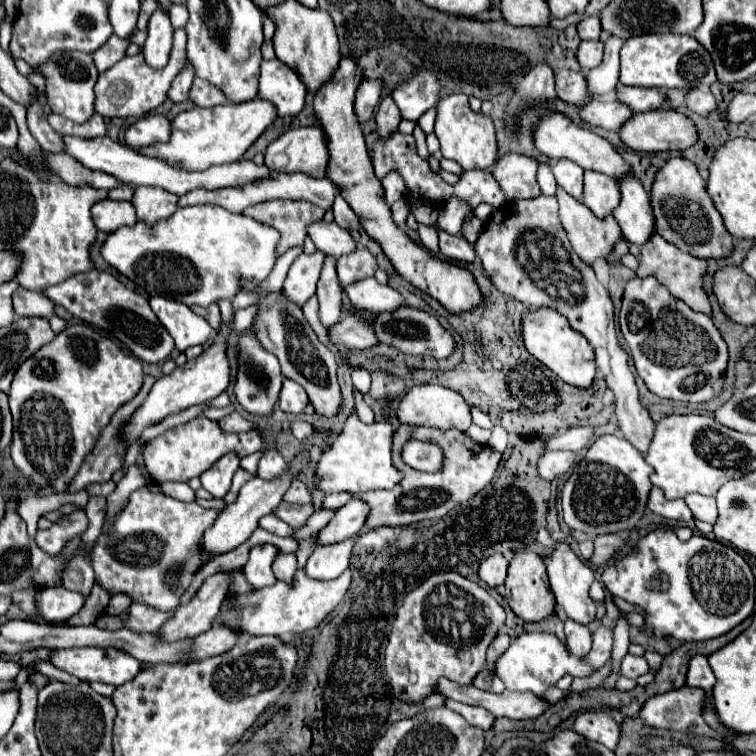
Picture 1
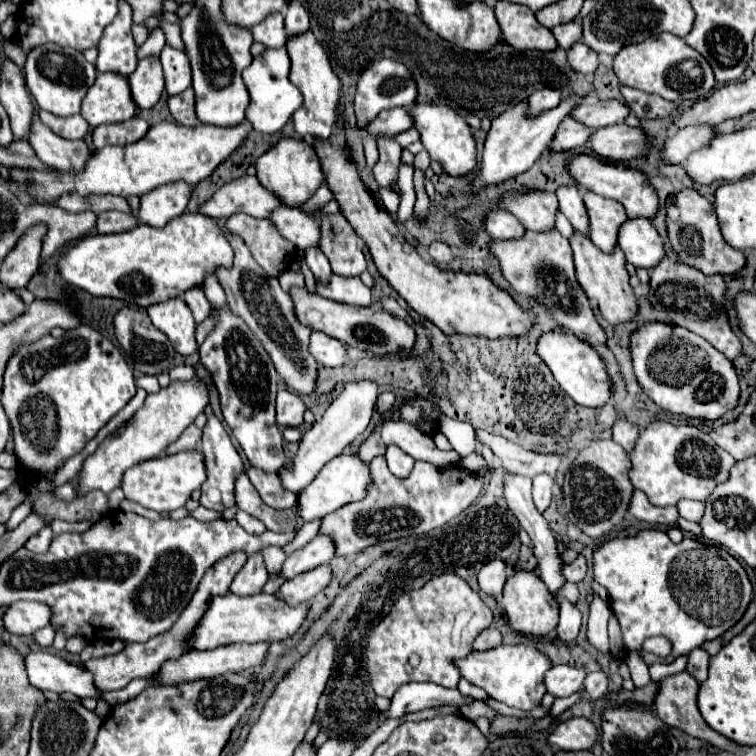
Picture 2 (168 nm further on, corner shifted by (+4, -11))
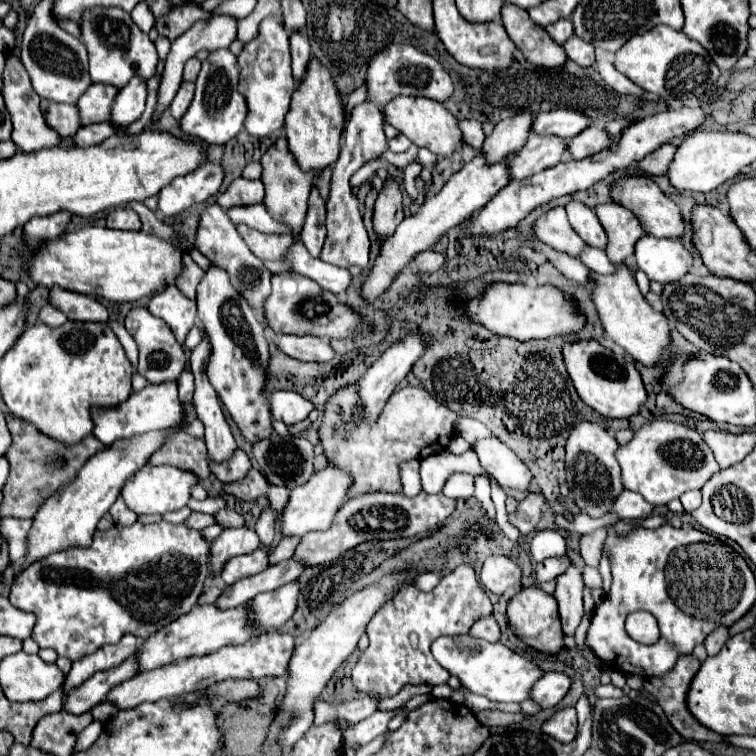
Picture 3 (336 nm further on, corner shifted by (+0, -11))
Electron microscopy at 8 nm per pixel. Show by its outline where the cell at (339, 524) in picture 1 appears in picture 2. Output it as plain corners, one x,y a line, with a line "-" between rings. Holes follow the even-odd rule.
316,536
312,542
306,544
306,548
300,548
300,552
292,552
284,560
278,576
284,580
290,580
316,566
328,564
332,558
334,558
332,540
328,540
328,536

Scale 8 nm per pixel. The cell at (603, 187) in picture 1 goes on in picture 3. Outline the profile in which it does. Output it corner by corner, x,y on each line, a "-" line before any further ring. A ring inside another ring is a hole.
606,202
596,206
598,220
608,236
606,254
610,262
622,264
630,254
634,254
634,244
646,232
640,228
640,222
632,212
616,202

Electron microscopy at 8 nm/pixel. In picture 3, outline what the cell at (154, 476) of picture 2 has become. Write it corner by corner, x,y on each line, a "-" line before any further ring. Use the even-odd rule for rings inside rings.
144,466
140,472
136,472
122,488
122,498
130,510
136,514
166,514
180,510
190,500
190,490
200,482
198,476
192,476
192,472
184,472
180,468
172,466

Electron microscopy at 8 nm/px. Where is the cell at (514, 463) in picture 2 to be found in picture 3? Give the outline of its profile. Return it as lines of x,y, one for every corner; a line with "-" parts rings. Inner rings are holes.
458,418
458,428
462,432
462,438
468,444
474,444
476,440
486,440
486,438
496,438
482,422
472,420
472,418

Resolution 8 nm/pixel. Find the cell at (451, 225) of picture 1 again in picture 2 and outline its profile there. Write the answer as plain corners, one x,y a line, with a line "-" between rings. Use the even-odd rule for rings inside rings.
502,210
488,214
484,226
494,240
514,240
514,238
522,238
526,232
526,228
510,212
502,212

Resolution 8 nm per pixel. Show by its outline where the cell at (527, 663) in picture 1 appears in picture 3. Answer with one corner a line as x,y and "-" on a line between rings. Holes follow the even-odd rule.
442,636
434,640
432,654
440,666
444,666
452,676
458,676
462,684
474,692
482,694
488,700
496,702
524,702
530,698
532,686
544,674
532,660
512,652
500,642
486,642
472,636

